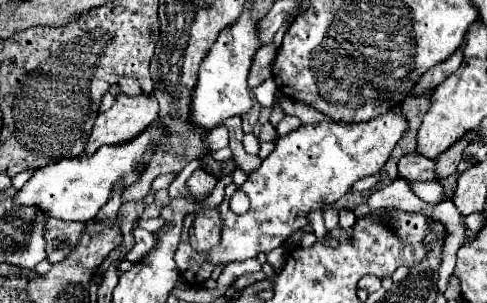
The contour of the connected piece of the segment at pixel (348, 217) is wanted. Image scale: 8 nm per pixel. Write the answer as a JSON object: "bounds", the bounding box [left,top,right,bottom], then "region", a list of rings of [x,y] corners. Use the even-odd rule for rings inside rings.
{"bounds":[340,209,356,239],"region":[[[342,209],[342,211],[340,211],[340,227],[346,231],[348,239],[352,239],[352,237],[354,237],[354,235],[352,235],[352,225],[354,225],[354,223],[356,223],[354,213],[352,213],[352,211]]]}

